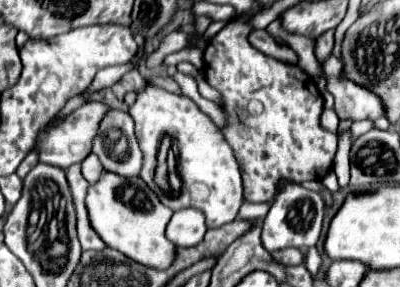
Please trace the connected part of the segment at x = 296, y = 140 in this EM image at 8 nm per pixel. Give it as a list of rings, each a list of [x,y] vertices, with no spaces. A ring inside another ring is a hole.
[[[247,16],[233,18],[219,34],[211,38],[203,56],[205,78],[215,90],[221,92],[221,108],[227,116],[221,132],[229,142],[229,146],[233,148],[239,168],[243,172],[243,202],[269,202],[273,198],[275,184],[279,178],[289,178],[293,182],[323,180],[323,176],[331,170],[333,164],[333,156],[337,150],[337,136],[319,126],[323,98],[315,86],[315,80],[297,64],[285,64],[277,58],[269,58],[263,52],[255,50],[247,42],[251,26],[247,26],[245,22]],[[251,100],[263,102],[261,114],[249,114],[247,106]]]

